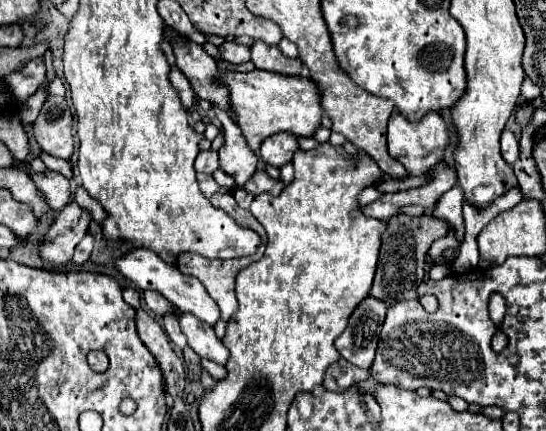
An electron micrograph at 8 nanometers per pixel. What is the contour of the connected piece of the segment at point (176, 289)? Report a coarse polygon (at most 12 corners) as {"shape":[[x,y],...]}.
{"shape":[[147,248],[117,260],[141,290],[215,326],[219,308],[193,278]]}

